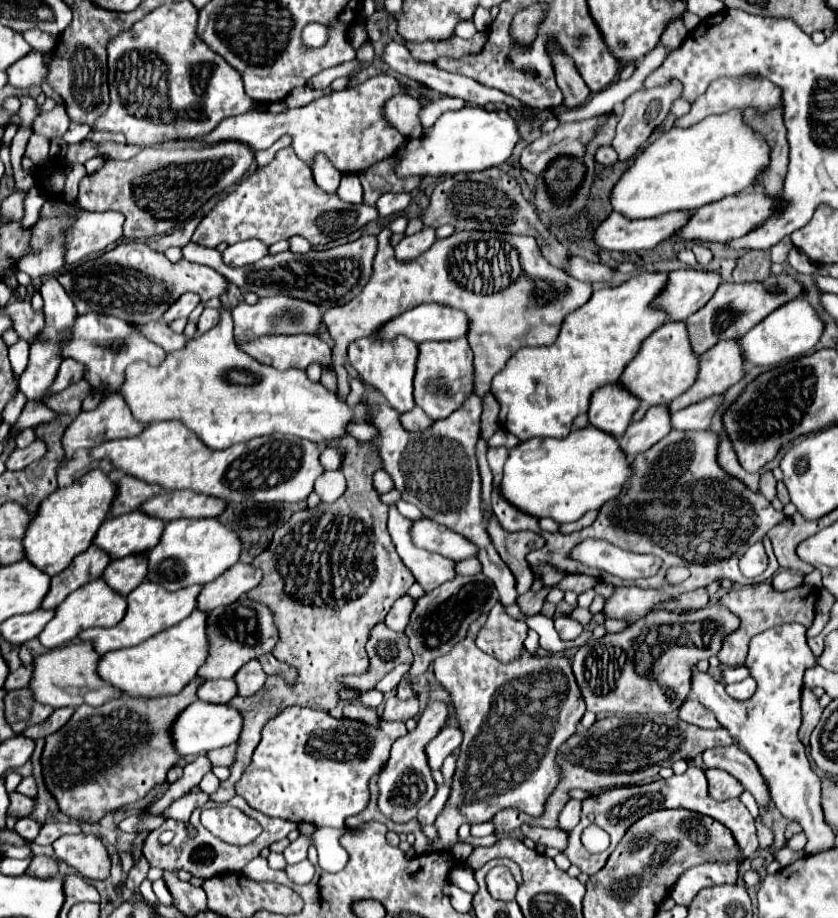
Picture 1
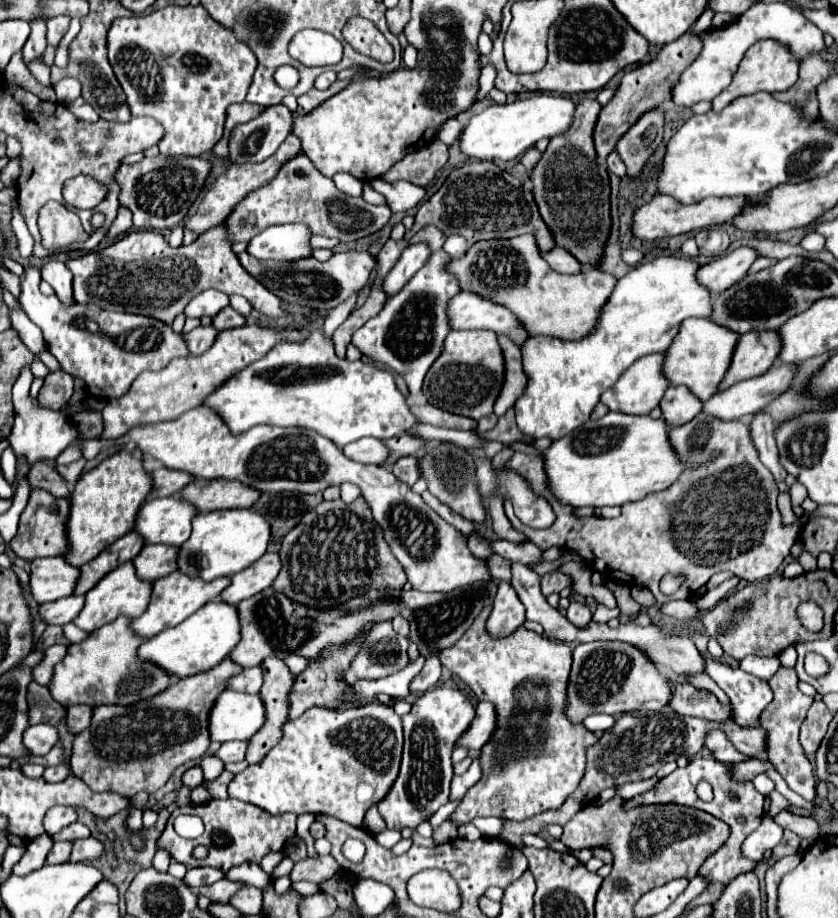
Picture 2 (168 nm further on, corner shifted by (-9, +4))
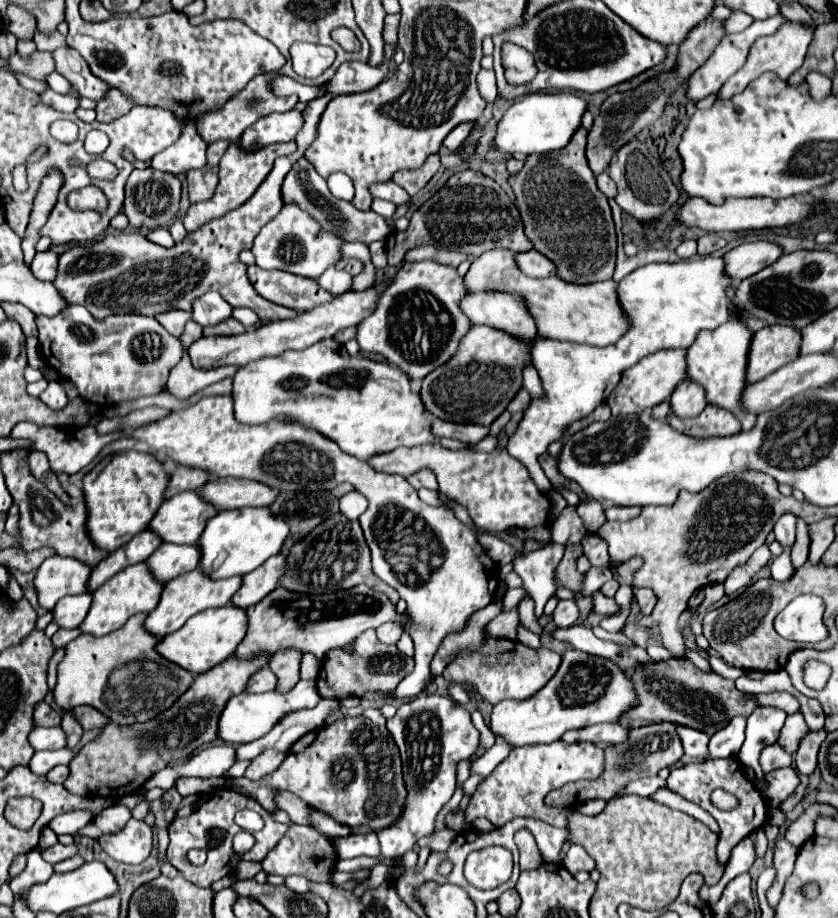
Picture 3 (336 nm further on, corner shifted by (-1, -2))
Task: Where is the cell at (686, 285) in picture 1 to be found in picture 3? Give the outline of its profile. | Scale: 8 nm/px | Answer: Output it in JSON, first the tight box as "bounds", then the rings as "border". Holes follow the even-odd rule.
{"bounds":[726,242,782,280],"border":[[[748,242],[730,250],[726,258],[726,274],[734,280],[744,280],[766,266],[774,264],[782,256],[782,246],[774,242]]]}

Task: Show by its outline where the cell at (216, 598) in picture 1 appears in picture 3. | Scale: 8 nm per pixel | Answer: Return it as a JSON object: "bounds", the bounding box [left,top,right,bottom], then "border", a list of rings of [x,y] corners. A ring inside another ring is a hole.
{"bounds":[232,554,286,608],"border":[[[276,554],[276,556],[268,558],[254,572],[244,576],[240,590],[232,598],[232,604],[240,606],[240,608],[258,604],[264,596],[268,596],[274,588],[280,586],[282,572],[286,572],[286,556]]]}

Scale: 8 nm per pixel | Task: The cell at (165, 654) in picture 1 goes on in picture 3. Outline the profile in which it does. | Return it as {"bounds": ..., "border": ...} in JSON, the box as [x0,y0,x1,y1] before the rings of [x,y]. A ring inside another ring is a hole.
{"bounds":[156,604,248,676],"border":[[[228,604],[226,608],[214,608],[214,610],[200,612],[198,616],[192,616],[178,632],[162,638],[162,642],[156,646],[156,650],[164,658],[172,660],[174,664],[182,666],[184,670],[188,670],[196,676],[200,672],[214,668],[216,664],[224,662],[226,658],[230,658],[234,654],[236,646],[242,642],[246,628],[248,628],[246,610],[238,608],[234,604]]]}

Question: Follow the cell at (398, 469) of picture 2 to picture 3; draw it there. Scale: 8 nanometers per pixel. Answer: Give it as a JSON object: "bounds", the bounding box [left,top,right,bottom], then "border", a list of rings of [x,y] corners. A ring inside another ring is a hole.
{"bounds":[408,468,438,490],"border":[[[426,468],[426,470],[420,470],[420,472],[416,472],[416,474],[412,474],[412,476],[408,478],[408,482],[410,482],[410,484],[416,488],[416,490],[420,490],[420,488],[438,490],[436,476],[434,476],[434,472],[430,472],[428,468]]]}

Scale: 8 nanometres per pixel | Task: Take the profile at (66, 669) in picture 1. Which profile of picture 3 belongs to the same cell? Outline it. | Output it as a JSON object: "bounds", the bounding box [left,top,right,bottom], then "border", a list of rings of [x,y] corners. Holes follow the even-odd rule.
{"bounds":[54,614,194,724],"border":[[[138,614],[138,616],[132,616],[124,628],[108,636],[98,638],[92,634],[82,634],[76,640],[72,640],[66,646],[64,660],[58,664],[58,684],[54,690],[56,704],[60,708],[76,708],[76,706],[88,704],[98,708],[102,714],[106,714],[112,722],[118,722],[118,724],[152,720],[154,716],[158,716],[158,712],[164,712],[166,708],[170,708],[190,688],[190,684],[194,682],[194,676],[156,652],[156,644],[160,642],[160,638],[152,636],[144,628],[144,620],[146,620],[146,614]]]}

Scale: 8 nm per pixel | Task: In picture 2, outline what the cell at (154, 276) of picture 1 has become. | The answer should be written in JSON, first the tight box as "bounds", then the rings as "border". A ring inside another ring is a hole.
{"bounds":[66,226,284,326],"border":[[[218,226],[212,228],[208,232],[204,232],[202,236],[198,236],[196,242],[192,242],[190,246],[178,246],[172,248],[168,242],[164,242],[164,236],[160,232],[154,230],[132,230],[128,232],[124,238],[120,238],[118,242],[114,242],[112,246],[86,254],[82,258],[74,258],[68,260],[66,266],[68,270],[74,274],[74,298],[78,304],[96,304],[104,310],[116,310],[116,312],[130,312],[130,314],[142,314],[142,316],[150,316],[150,318],[158,318],[160,322],[166,322],[168,326],[172,324],[172,320],[186,308],[186,304],[200,294],[202,290],[214,288],[220,290],[224,294],[240,294],[244,296],[260,314],[264,316],[284,316],[284,312],[280,310],[282,300],[278,296],[274,296],[272,292],[268,292],[256,278],[252,278],[238,262],[236,254],[232,252],[232,242],[228,242],[226,238],[226,228]]]}

